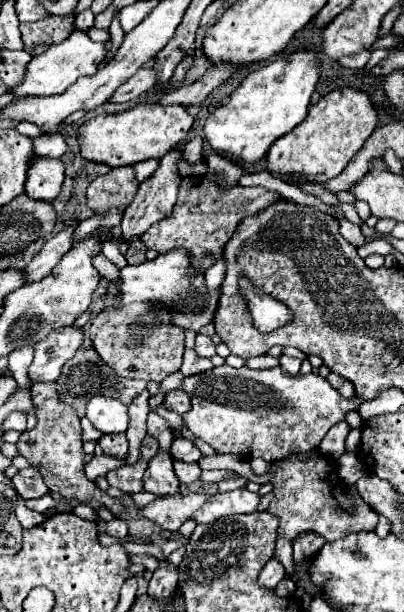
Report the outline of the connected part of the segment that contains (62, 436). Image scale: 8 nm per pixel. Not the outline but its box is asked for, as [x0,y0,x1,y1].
[16,383,124,517]

